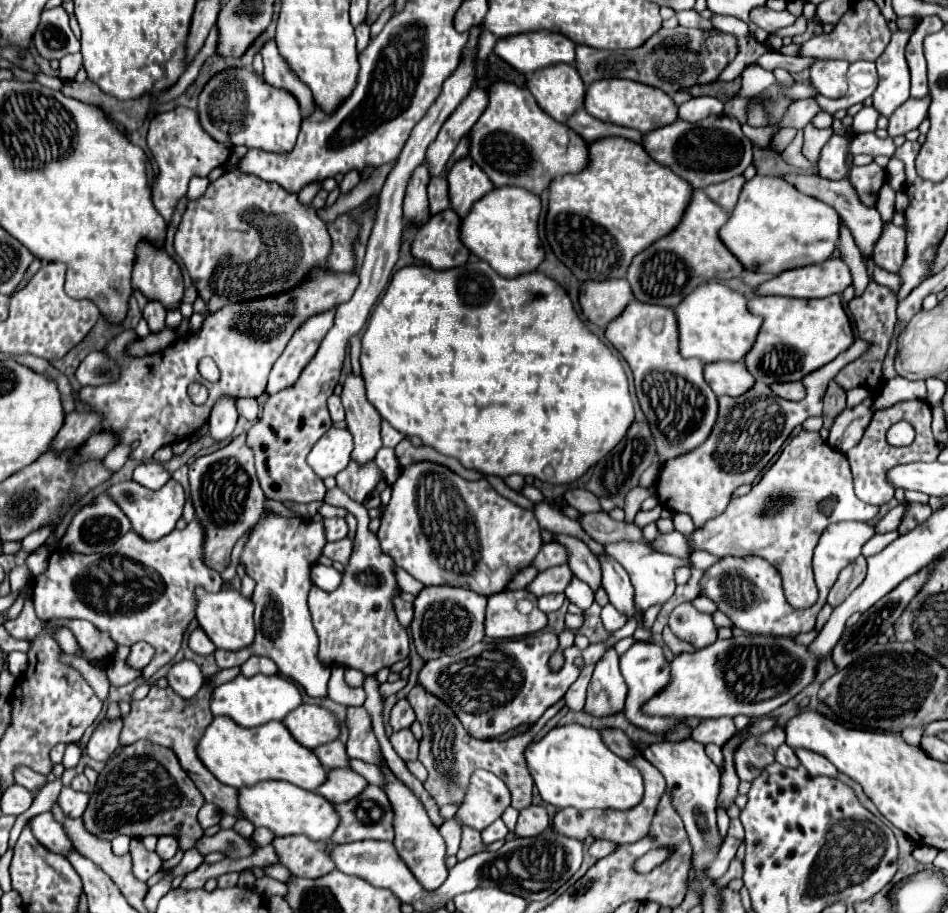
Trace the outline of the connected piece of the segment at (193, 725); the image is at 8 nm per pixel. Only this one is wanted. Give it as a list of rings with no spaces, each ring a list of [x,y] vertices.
[[[212,677],[204,679],[202,689],[192,699],[182,699],[170,687],[164,687],[164,689],[152,687],[150,693],[142,701],[130,703],[128,715],[120,715],[120,719],[122,719],[120,745],[132,745],[140,739],[146,739],[156,745],[172,749],[174,755],[178,757],[182,769],[188,773],[188,777],[194,781],[194,785],[204,795],[204,801],[214,803],[222,813],[236,815],[236,809],[234,809],[236,807],[236,789],[222,785],[218,779],[212,779],[212,775],[208,775],[208,769],[200,763],[200,759],[196,759],[196,743],[198,743],[200,735],[204,733],[204,727],[212,721],[212,711],[208,705],[210,695],[212,695]]]

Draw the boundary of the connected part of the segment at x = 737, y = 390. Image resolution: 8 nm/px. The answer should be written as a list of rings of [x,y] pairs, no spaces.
[[[740,361],[706,363],[704,365],[704,379],[718,397],[720,395],[736,397],[754,385],[752,375],[748,375],[748,371],[744,371],[744,363],[740,363]]]

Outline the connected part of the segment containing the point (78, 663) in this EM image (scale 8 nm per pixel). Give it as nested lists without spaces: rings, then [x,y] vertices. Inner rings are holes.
[[[66,655],[66,663],[72,663],[74,667],[78,667],[78,671],[80,671],[87,683],[94,689],[96,696],[101,701],[104,702],[107,699],[110,684],[104,670],[101,671],[99,667],[92,667],[90,663],[84,663],[82,659],[68,657],[68,655]]]

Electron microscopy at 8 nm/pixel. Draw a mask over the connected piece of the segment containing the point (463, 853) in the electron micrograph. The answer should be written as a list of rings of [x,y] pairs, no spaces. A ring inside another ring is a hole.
[[[462,825],[462,843],[460,843],[460,849],[456,853],[458,861],[464,861],[470,855],[482,853],[482,851],[496,851],[496,843],[494,845],[484,845],[482,839],[480,839],[480,831],[476,831],[468,825]]]

